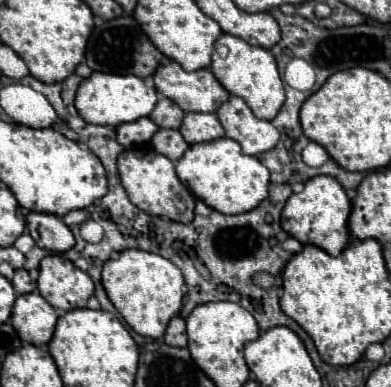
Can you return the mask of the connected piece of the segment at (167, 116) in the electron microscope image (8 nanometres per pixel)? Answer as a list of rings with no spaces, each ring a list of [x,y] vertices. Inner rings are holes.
[[[161,97],[149,117],[151,117],[151,121],[157,127],[163,127],[163,129],[179,129],[185,113],[181,111],[181,107],[177,103],[173,103],[167,97]]]

